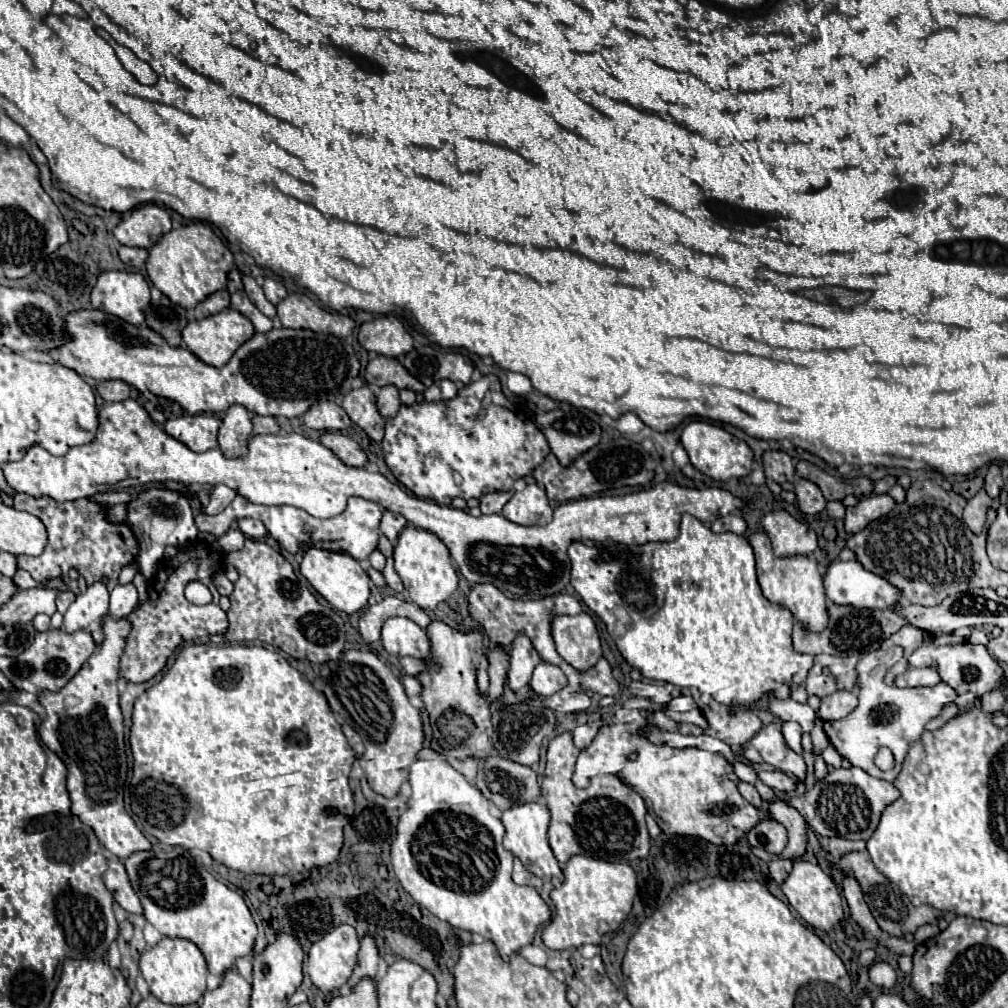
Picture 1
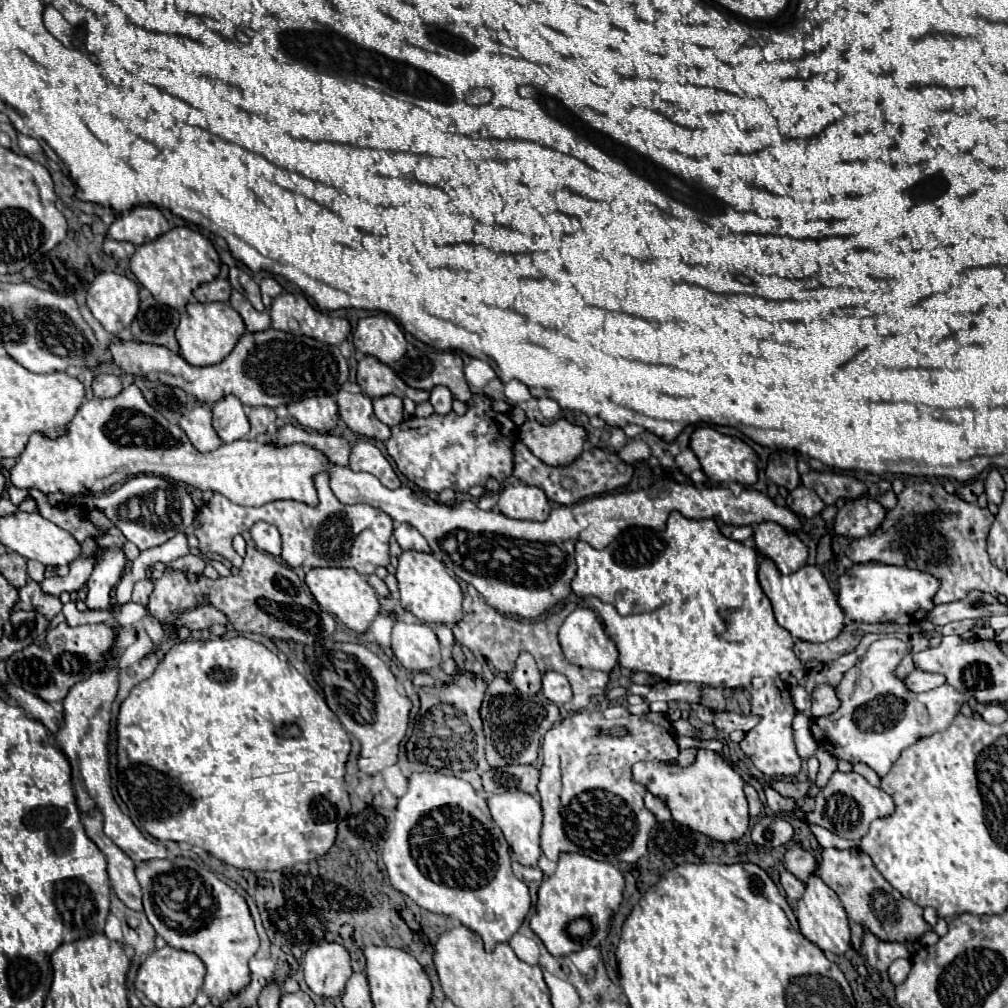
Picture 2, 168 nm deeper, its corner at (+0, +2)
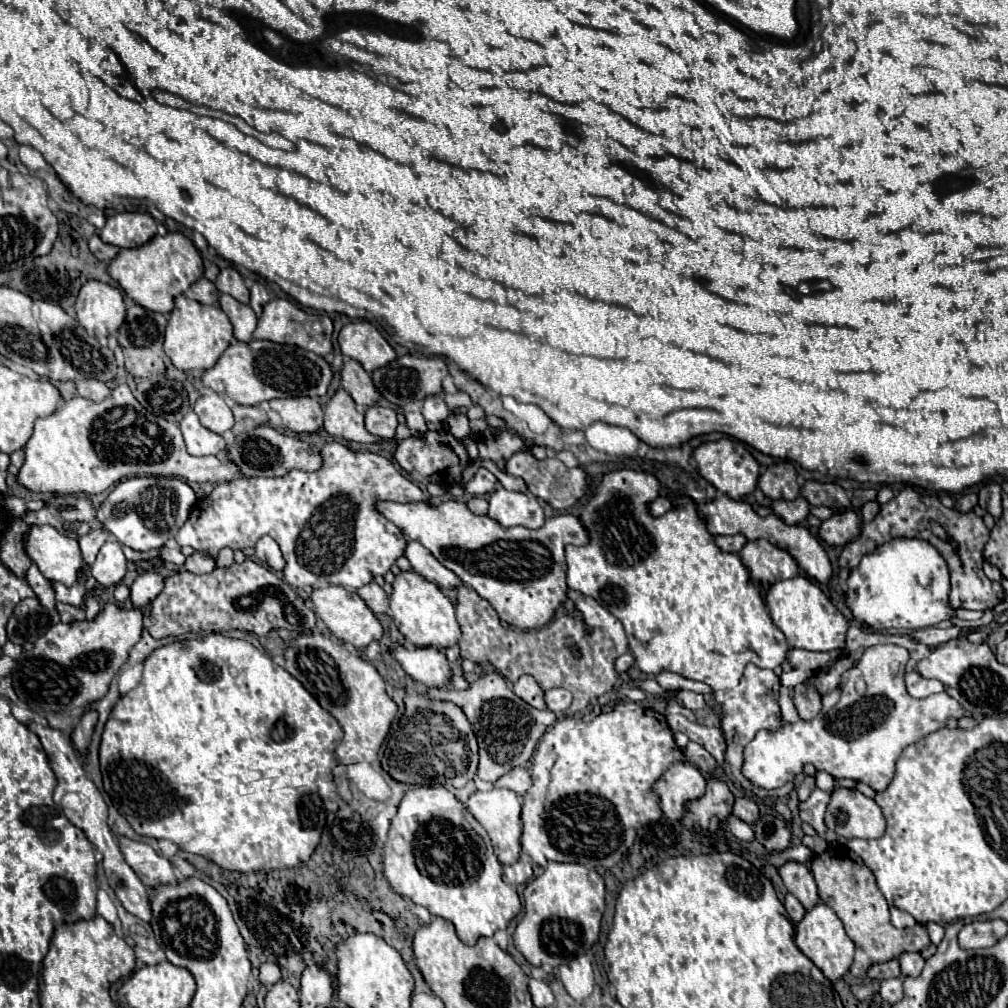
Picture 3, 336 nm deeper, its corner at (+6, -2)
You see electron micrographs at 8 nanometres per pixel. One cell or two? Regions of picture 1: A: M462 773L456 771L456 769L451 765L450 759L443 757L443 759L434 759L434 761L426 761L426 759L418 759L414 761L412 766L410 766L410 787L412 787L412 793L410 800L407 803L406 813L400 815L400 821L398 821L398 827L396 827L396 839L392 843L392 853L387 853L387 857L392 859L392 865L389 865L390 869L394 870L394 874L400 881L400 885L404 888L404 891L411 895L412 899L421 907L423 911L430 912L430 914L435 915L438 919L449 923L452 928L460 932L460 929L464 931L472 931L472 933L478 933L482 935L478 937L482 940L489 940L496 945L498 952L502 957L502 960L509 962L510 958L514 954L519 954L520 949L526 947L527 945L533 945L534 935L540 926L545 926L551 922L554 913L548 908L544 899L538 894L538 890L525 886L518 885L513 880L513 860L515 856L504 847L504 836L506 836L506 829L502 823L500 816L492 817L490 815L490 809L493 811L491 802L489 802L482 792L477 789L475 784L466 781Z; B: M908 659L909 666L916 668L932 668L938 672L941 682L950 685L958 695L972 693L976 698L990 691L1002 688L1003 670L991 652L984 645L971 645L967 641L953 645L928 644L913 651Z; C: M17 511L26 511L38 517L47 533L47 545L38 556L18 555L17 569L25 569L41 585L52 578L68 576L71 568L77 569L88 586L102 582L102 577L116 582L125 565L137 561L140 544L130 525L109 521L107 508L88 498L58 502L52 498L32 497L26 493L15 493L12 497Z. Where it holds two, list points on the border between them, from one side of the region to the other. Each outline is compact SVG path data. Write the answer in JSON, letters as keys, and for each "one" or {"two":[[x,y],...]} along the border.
{"A":"one","B":"one","C":"one"}

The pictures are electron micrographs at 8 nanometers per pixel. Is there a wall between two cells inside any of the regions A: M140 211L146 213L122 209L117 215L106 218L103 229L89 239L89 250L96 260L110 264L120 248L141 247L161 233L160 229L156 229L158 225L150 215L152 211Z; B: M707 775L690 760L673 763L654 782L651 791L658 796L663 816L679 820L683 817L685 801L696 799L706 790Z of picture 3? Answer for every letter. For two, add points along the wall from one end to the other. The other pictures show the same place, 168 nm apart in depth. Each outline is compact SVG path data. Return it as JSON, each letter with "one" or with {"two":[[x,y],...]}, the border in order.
{"A":{"two":[[98,233],[105,242],[121,247]]},"B":"one"}

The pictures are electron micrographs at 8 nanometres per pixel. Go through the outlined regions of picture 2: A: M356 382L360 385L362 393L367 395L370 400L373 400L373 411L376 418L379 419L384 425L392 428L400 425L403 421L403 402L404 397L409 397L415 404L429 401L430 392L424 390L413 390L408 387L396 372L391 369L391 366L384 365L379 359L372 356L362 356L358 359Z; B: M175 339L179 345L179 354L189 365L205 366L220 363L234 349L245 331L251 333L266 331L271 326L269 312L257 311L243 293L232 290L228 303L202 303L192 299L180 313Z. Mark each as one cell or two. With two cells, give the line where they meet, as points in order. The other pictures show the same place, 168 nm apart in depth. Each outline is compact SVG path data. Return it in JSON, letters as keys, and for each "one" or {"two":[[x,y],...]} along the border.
{"A":{"two":[[401,399],[393,394],[386,394],[373,400]]},"B":{"two":[[227,303],[236,311],[247,329]]}}

